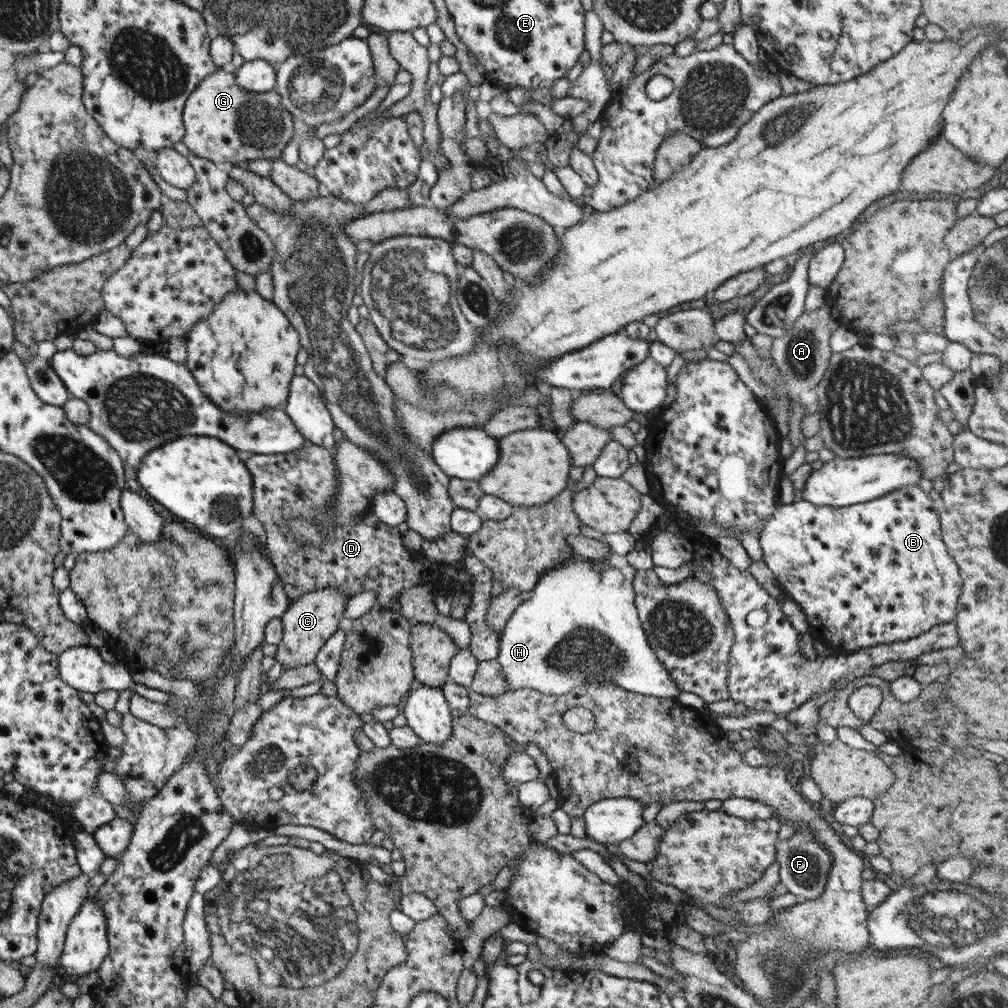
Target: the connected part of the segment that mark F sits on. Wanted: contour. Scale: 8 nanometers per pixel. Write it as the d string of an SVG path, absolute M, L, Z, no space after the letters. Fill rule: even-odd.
M797 831L787 839L778 839L775 843L775 860L779 864L779 883L787 892L795 895L798 901L817 899L821 895L827 872L831 868L831 855L819 841L811 839L809 833Z

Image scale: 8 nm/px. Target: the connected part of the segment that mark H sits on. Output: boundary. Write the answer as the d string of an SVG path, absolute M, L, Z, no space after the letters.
M575 555L567 564L549 568L539 576L535 588L525 595L521 604L509 616L500 632L499 650L495 658L501 666L502 678L509 686L508 691L527 688L545 695L561 695L584 683L597 686L605 681L627 692L675 700L680 691L667 669L649 648L637 616L635 594L631 587L636 570L625 564L624 568L609 566L595 572L592 568L595 563L595 560Z

